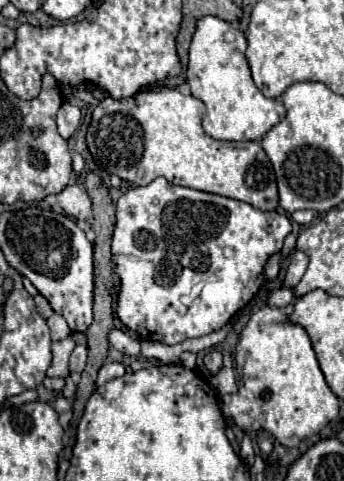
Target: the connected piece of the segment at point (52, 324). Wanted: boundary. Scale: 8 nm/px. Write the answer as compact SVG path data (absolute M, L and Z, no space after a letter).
M52 314L48 318L48 326L52 341L62 340L70 335L70 328L60 314Z

